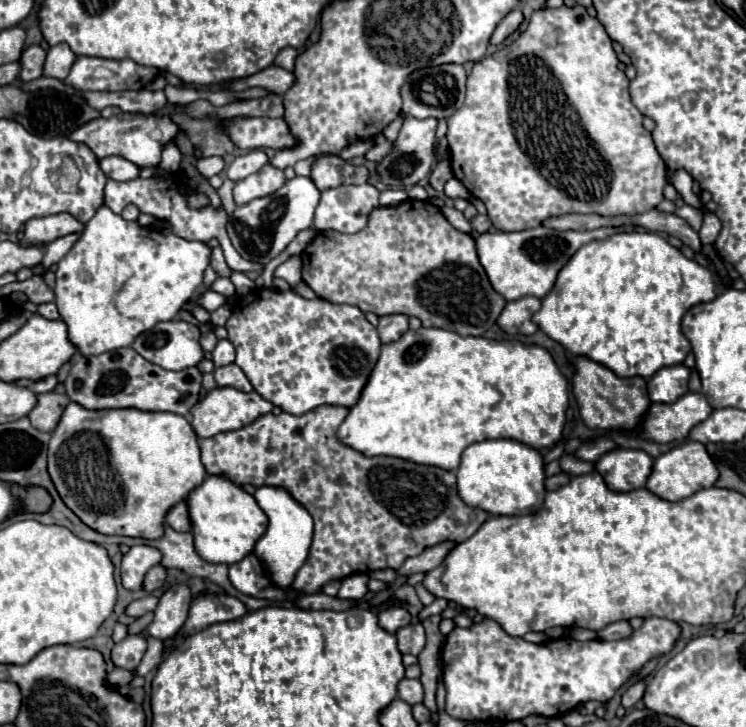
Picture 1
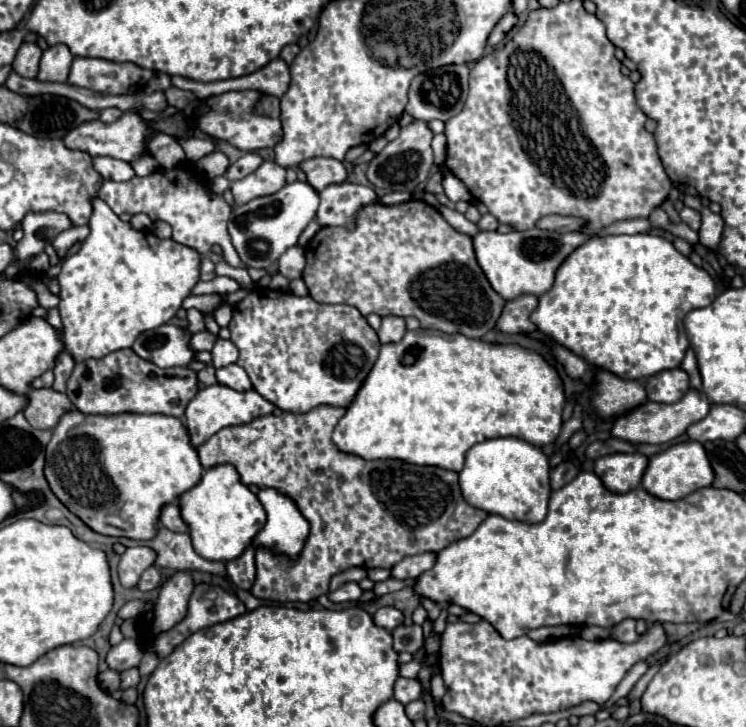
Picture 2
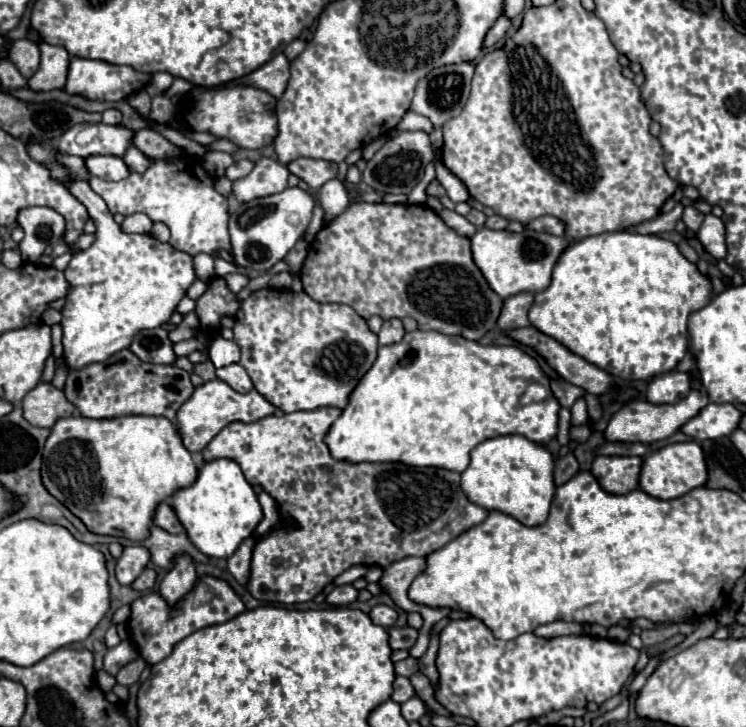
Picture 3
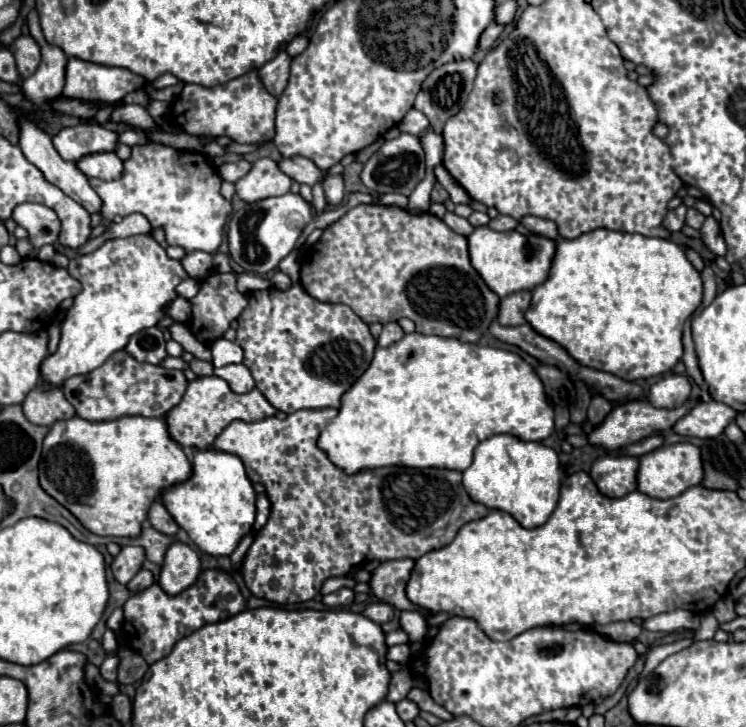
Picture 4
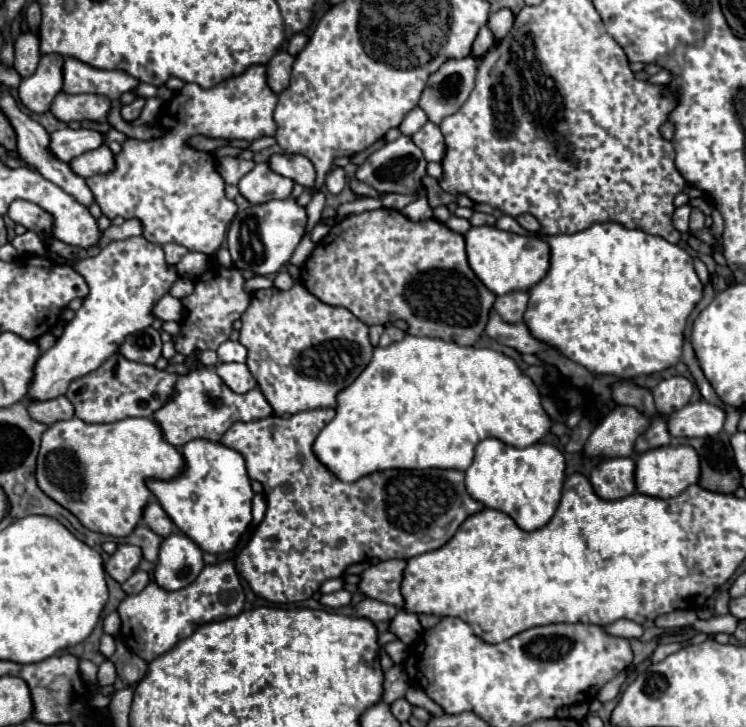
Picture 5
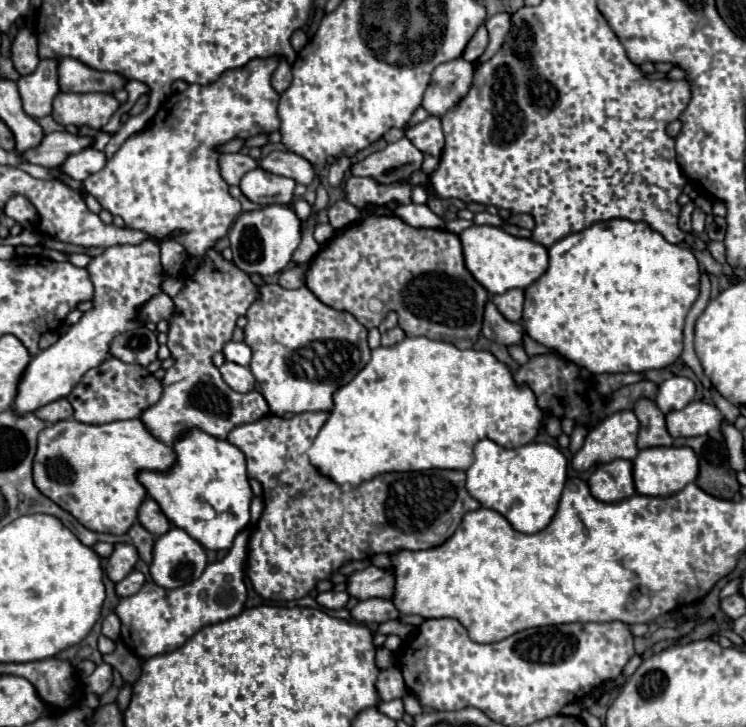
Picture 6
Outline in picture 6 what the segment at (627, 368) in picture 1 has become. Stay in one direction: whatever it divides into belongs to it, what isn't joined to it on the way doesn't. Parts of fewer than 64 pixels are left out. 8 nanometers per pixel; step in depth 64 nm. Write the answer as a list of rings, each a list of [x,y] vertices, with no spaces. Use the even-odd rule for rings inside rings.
[[[606,220],[606,222],[600,222],[600,224],[592,224],[590,228],[576,232],[572,236],[564,236],[564,240],[558,240],[556,244],[552,244],[552,248],[548,248],[548,254],[550,254],[548,270],[544,272],[544,276],[540,280],[536,280],[532,286],[526,288],[524,324],[526,324],[526,332],[532,340],[536,340],[538,344],[544,344],[546,348],[558,350],[564,358],[568,358],[570,362],[574,362],[578,366],[584,366],[592,374],[604,374],[604,372],[626,374],[626,372],[660,370],[660,368],[674,364],[680,358],[684,320],[686,320],[690,306],[696,302],[696,298],[700,294],[700,268],[698,268],[694,254],[688,248],[666,242],[664,236],[660,236],[658,232],[648,228],[644,222],[634,224],[630,220]]]

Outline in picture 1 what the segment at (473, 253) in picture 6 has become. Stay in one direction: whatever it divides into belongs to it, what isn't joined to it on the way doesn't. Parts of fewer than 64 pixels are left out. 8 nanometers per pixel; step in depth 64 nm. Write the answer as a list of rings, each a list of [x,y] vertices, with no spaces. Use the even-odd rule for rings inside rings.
[[[538,226],[520,232],[486,232],[476,240],[476,248],[478,248],[480,264],[484,266],[492,288],[510,302],[522,296],[544,298],[552,290],[558,272],[578,252],[580,246],[598,238],[606,238],[612,232],[630,232],[630,230],[632,226],[598,228],[588,232],[574,232],[574,230],[560,232],[554,228]]]

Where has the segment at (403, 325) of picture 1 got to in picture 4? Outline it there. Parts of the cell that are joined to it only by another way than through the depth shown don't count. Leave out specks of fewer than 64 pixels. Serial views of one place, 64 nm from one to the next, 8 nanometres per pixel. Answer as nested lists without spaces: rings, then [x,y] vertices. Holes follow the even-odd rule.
[[[388,322],[388,324],[384,324],[382,334],[378,336],[378,346],[390,346],[390,344],[398,342],[402,336],[404,336],[404,332],[402,332],[400,324],[398,322]]]

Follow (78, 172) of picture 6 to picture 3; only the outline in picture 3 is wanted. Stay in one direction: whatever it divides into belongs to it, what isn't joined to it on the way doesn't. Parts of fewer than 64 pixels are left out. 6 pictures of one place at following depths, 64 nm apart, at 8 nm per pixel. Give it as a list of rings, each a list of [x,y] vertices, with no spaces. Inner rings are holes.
[[[90,156],[86,158],[86,168],[102,180],[124,180],[130,176],[128,166],[118,156]]]

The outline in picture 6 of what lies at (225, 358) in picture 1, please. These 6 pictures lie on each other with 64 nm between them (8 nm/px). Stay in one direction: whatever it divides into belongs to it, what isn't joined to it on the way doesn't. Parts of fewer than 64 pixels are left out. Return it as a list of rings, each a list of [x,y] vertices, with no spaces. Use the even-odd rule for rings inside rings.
[[[228,342],[222,348],[222,354],[228,362],[236,362],[236,364],[242,364],[242,366],[248,366],[250,358],[252,358],[252,350],[244,342]]]

